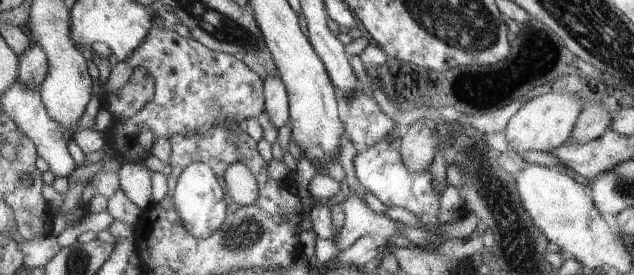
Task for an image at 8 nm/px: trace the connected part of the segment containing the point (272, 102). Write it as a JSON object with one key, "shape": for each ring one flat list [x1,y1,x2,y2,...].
{"shape":[[278,75,266,77,265,81,265,110,274,127,279,129,290,121,290,100,284,80]]}

